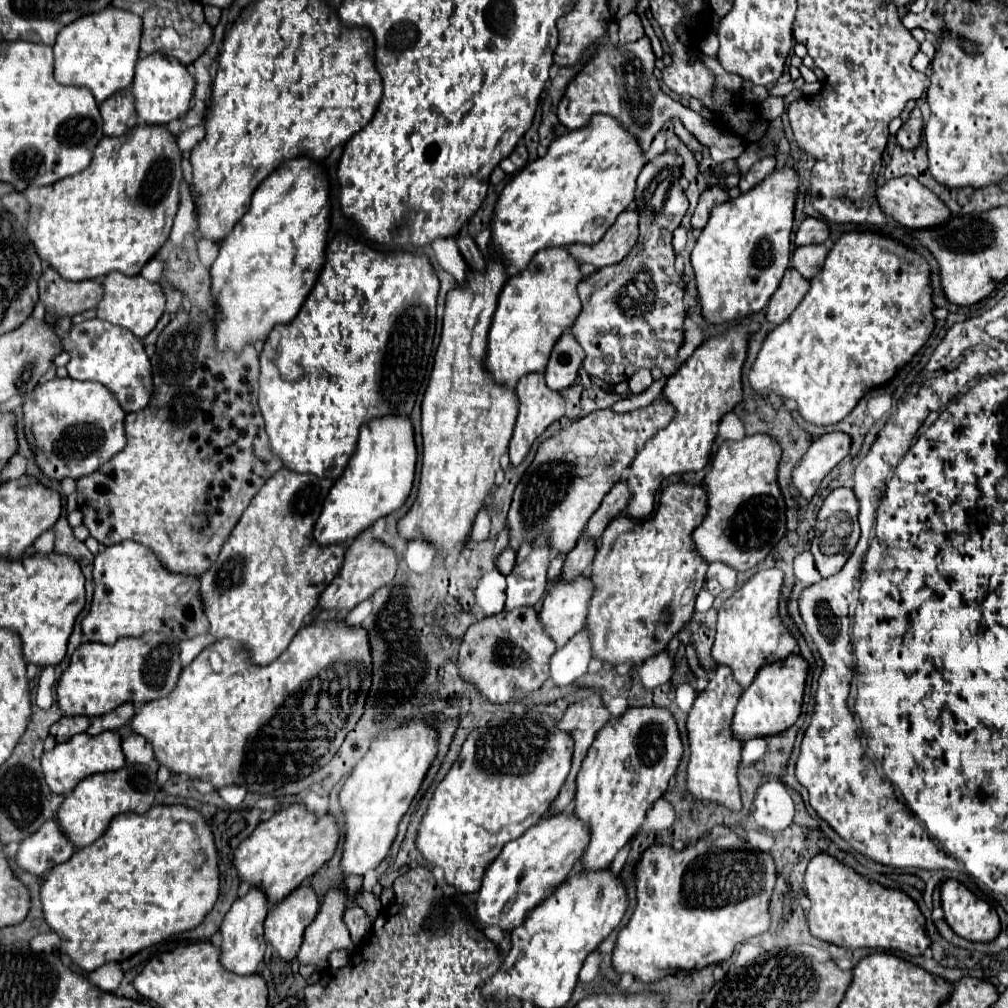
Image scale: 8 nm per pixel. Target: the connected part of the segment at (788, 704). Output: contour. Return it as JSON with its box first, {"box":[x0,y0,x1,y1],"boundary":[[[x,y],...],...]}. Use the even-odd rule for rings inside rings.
{"box":[732,655,808,741],"boundary":[[[790,655],[758,671],[758,677],[742,693],[736,705],[736,713],[732,721],[734,737],[740,741],[746,741],[752,737],[770,737],[770,735],[778,735],[784,729],[792,727],[802,711],[806,675],[808,675],[808,663],[802,655]]]}

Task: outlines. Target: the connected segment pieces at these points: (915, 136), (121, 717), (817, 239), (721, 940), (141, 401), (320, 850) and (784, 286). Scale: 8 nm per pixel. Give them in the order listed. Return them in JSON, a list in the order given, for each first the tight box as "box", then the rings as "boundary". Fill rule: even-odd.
[{"box":[896,107,922,149],"boundary":[[[914,107],[908,121],[896,133],[896,141],[902,149],[914,149],[920,143],[920,133],[922,133],[922,113],[918,107]]]},{"box":[86,703,134,735],"boundary":[[[126,703],[126,705],[120,705],[118,709],[102,715],[102,717],[94,717],[92,719],[92,725],[90,729],[86,731],[88,735],[98,735],[102,731],[114,731],[114,729],[120,729],[122,725],[130,723],[130,719],[134,717],[134,705],[132,703]]]},{"box":[796,217,830,245],"boundary":[[[806,217],[796,233],[796,245],[812,245],[812,243],[826,243],[830,237],[830,227],[822,219]]]},{"box":[612,825,776,983],"boundary":[[[716,825],[710,835],[706,839],[700,839],[696,841],[694,845],[688,845],[684,847],[682,851],[676,851],[674,847],[670,845],[652,845],[644,851],[638,867],[636,867],[636,889],[638,889],[638,907],[630,919],[630,923],[620,931],[618,935],[618,941],[616,941],[616,949],[614,949],[614,955],[612,955],[612,965],[614,969],[622,975],[622,973],[632,973],[636,979],[644,981],[644,983],[652,983],[656,979],[662,979],[666,977],[672,969],[702,969],[706,965],[716,965],[716,963],[722,963],[726,959],[732,957],[734,949],[738,943],[744,943],[748,941],[750,937],[756,937],[756,935],[762,935],[768,931],[770,927],[770,897],[772,897],[772,891],[774,891],[774,885],[776,885],[776,863],[772,859],[772,855],[768,851],[760,851],[756,847],[750,847],[734,829],[726,827],[726,825]]]},{"box":[62,317,154,413],"boundary":[[[94,317],[74,325],[72,331],[62,339],[62,345],[64,351],[70,353],[70,363],[66,365],[66,369],[72,379],[98,381],[106,385],[112,393],[116,393],[116,399],[126,413],[140,411],[148,405],[154,391],[152,365],[142,341],[134,337],[134,333]]]},{"box":[234,803,340,905],"boundary":[[[294,803],[276,811],[268,821],[262,821],[254,833],[238,845],[234,863],[240,873],[240,881],[248,881],[254,887],[262,887],[270,905],[282,901],[292,889],[310,879],[326,861],[332,859],[340,839],[340,827],[332,813],[318,817],[308,811],[304,803]]]},{"box":[766,269,808,325],"boundary":[[[788,269],[784,273],[778,291],[770,299],[766,319],[774,325],[784,323],[790,317],[790,313],[800,305],[806,291],[808,291],[808,281],[796,269]]]}]

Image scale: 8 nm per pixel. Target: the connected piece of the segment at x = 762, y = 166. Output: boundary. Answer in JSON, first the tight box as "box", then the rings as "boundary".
{"box":[740,157,776,191],"boundary":[[[762,157],[758,163],[754,163],[754,165],[750,167],[750,171],[742,177],[742,181],[740,181],[740,191],[748,191],[748,189],[752,189],[754,185],[758,185],[758,183],[770,173],[770,169],[774,169],[774,165],[776,165],[776,159],[774,159],[774,157]]]}

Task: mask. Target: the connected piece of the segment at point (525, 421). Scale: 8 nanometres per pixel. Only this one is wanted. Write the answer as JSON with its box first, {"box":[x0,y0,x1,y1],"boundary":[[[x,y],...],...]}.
{"box":[510,373,564,465],"boundary":[[[528,373],[526,377],[522,377],[516,385],[516,393],[520,399],[520,413],[514,425],[514,435],[510,439],[510,461],[512,465],[522,463],[522,459],[526,457],[530,445],[536,441],[536,437],[540,437],[548,425],[552,425],[554,421],[558,421],[564,415],[564,399],[558,391],[552,391],[546,381],[544,381],[544,373]]]}

